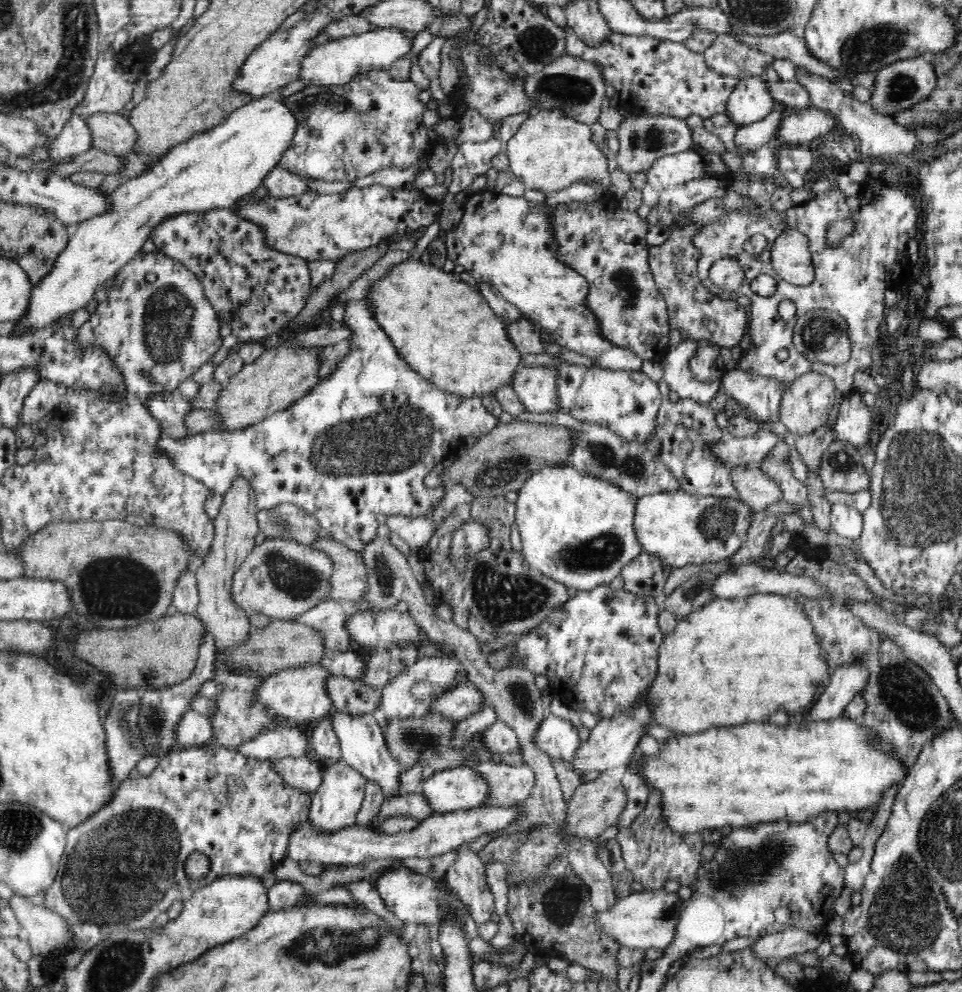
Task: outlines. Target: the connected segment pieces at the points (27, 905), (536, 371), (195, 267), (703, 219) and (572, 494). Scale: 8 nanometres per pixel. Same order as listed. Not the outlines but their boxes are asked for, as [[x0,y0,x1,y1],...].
[[7,895,68,957],[510,366,558,414],[151,208,310,344],[647,198,748,348],[514,464,642,591]]

